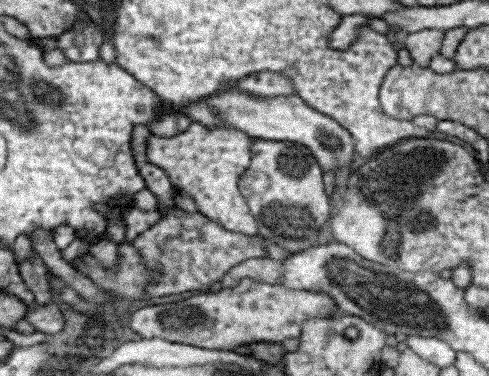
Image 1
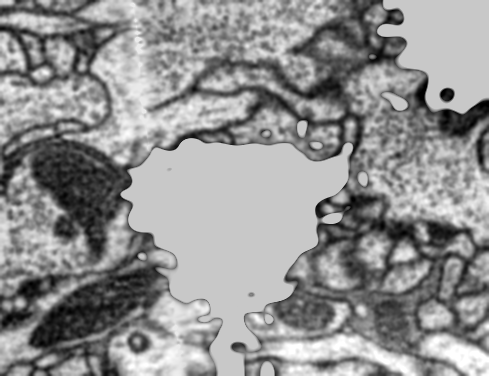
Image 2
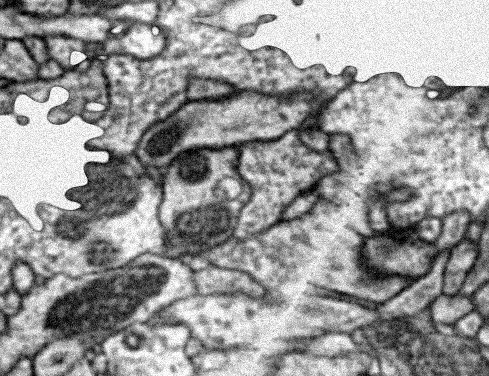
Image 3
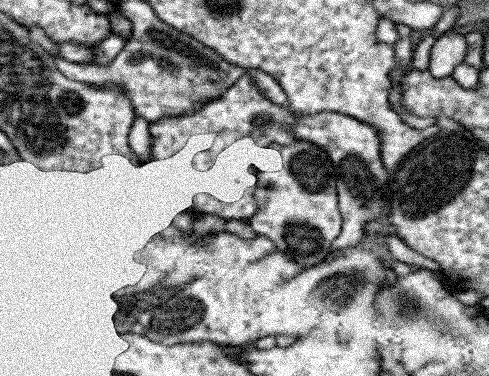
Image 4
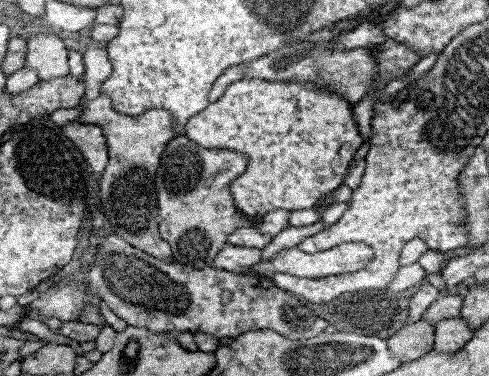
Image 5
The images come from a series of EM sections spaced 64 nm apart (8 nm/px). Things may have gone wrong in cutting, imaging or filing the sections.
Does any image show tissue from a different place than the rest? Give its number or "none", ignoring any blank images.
none

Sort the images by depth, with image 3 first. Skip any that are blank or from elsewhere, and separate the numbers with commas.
3, 1, 2, 4, 5

